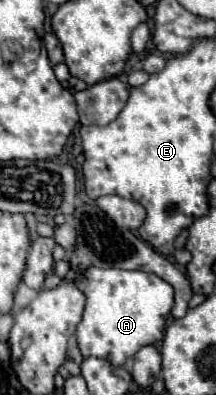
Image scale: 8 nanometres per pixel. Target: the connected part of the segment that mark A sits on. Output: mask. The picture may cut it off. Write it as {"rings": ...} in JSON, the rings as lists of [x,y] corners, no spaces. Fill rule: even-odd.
{"rings":[[[86,268],[76,274],[74,282],[86,296],[86,310],[76,330],[78,348],[84,358],[96,356],[118,368],[126,366],[142,346],[162,340],[174,304],[174,288],[162,278],[140,270]]]}

